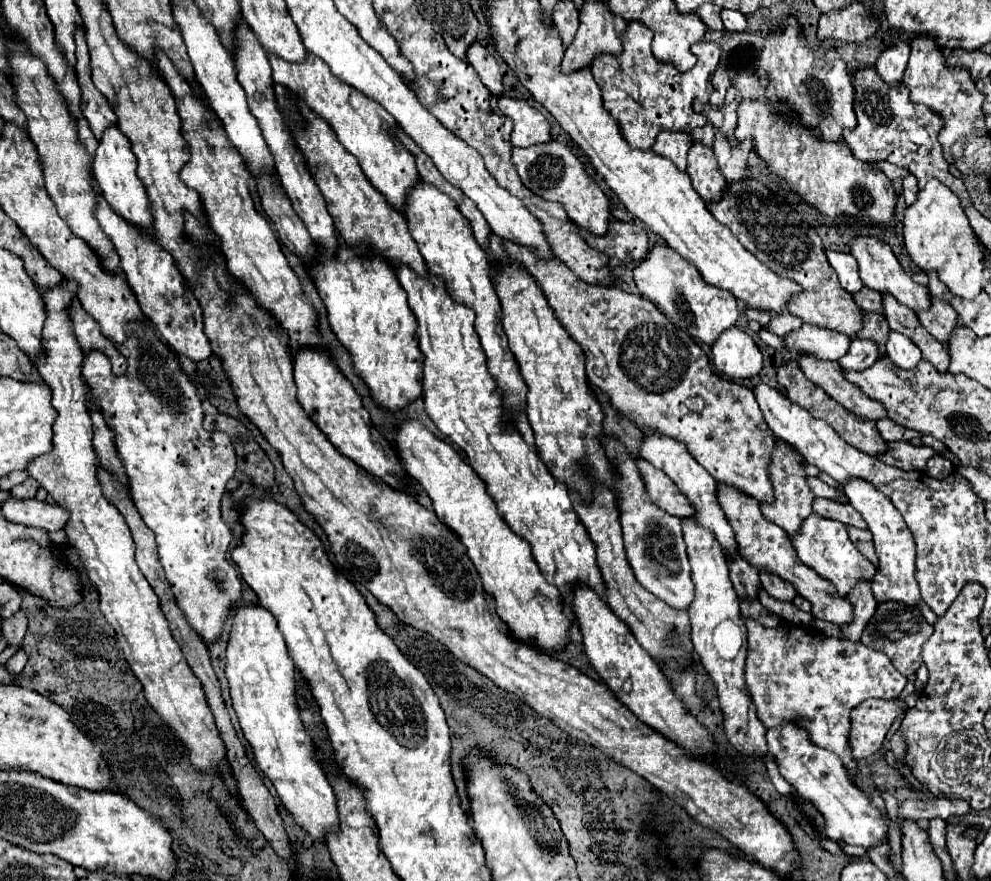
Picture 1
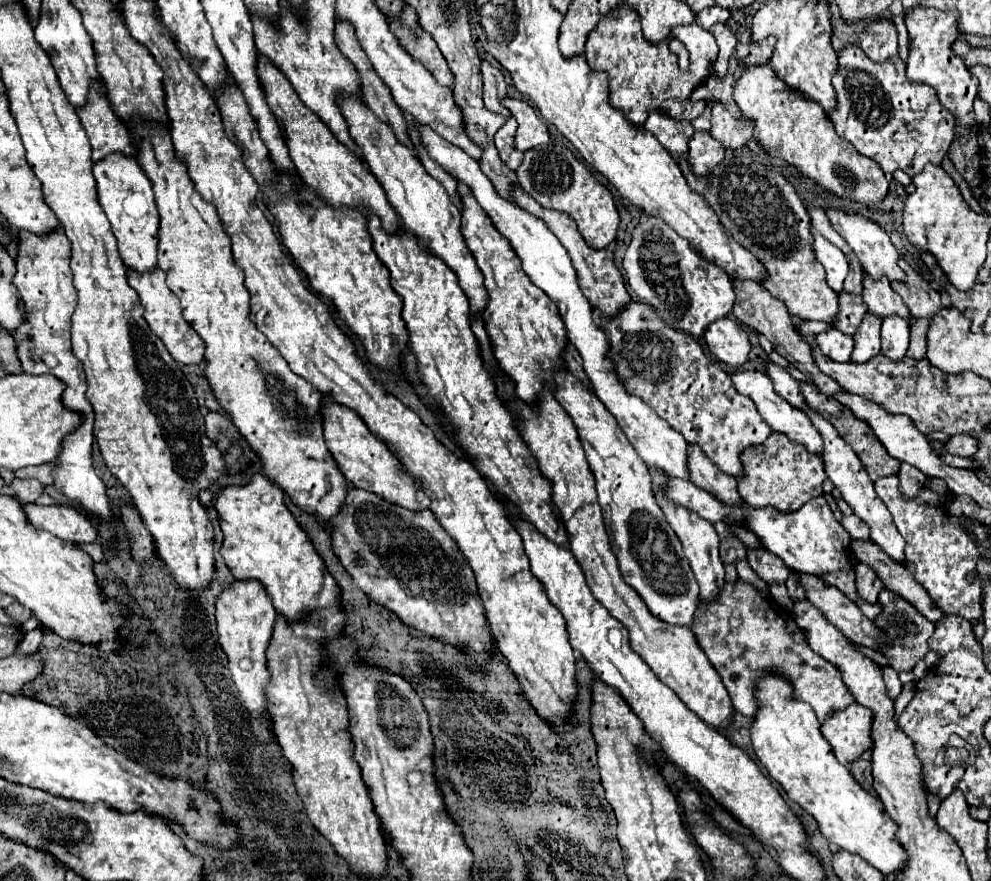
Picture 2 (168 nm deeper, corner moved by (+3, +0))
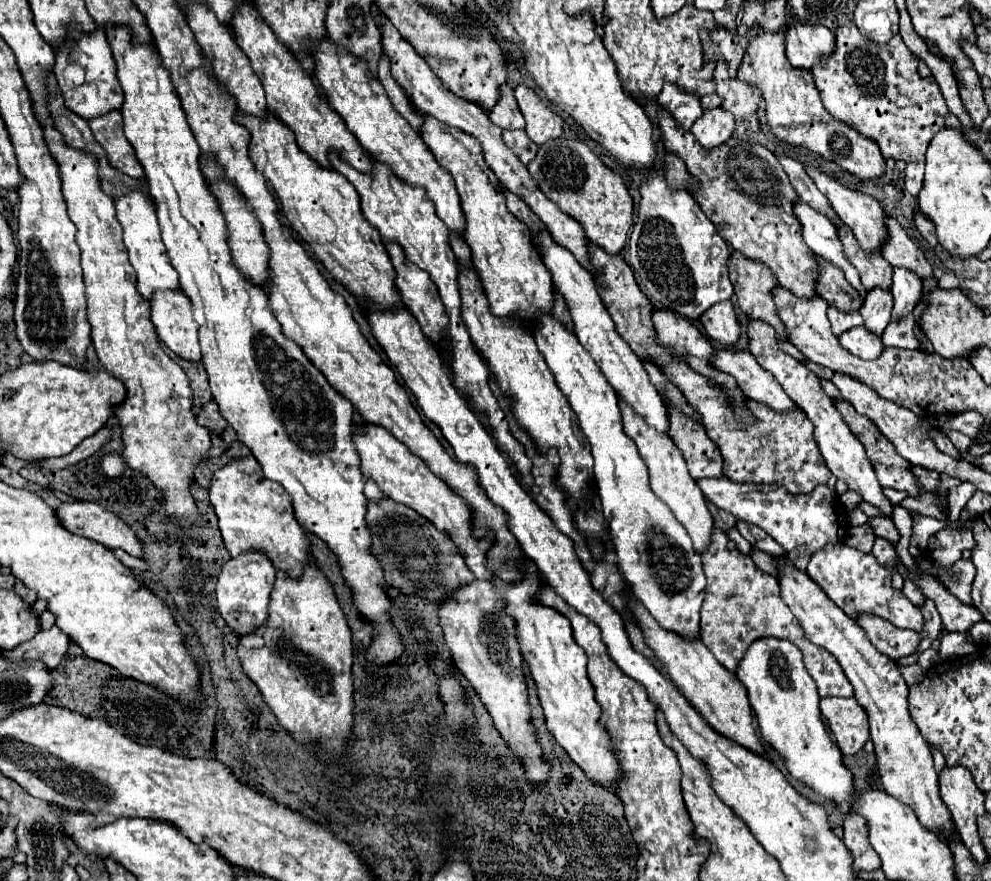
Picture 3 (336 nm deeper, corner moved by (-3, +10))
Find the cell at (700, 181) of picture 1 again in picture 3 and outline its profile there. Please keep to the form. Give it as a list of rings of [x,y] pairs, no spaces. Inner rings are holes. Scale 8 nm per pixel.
[[[719,106],[713,110],[705,110],[701,120],[697,120],[697,124],[693,124],[691,132],[695,134],[699,144],[709,150],[709,148],[715,148],[715,146],[723,144],[725,140],[729,140],[733,134],[733,126],[735,126],[733,116],[729,116],[729,112],[725,112]]]

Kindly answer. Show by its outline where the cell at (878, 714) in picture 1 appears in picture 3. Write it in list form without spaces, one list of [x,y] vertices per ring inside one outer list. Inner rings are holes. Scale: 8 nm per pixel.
[[[825,696],[821,698],[819,708],[837,740],[841,754],[857,754],[869,740],[867,714],[857,704],[857,700]]]

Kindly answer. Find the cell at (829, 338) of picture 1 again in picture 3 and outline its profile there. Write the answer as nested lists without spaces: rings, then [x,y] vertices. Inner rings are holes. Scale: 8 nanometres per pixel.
[[[865,326],[851,328],[849,332],[839,336],[839,342],[845,350],[849,350],[853,356],[859,356],[863,360],[875,360],[883,352],[883,342],[879,336],[873,336],[873,332],[867,332]]]

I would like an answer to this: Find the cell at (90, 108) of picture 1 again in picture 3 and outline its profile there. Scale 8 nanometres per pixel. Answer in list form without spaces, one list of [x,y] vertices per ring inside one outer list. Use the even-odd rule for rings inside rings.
[[[109,112],[101,118],[89,120],[89,128],[95,136],[95,140],[103,146],[103,150],[109,156],[109,162],[119,172],[131,176],[131,178],[145,178],[143,168],[139,160],[135,158],[133,146],[123,134],[123,118],[121,112]]]

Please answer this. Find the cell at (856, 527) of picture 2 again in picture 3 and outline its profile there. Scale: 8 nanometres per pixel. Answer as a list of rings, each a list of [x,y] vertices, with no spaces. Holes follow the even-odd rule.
[[[871,518],[869,524],[873,526],[875,536],[881,536],[881,538],[893,542],[893,544],[899,542],[899,536],[901,536],[901,534],[899,534],[899,530],[895,528],[895,524],[893,524],[891,518]]]

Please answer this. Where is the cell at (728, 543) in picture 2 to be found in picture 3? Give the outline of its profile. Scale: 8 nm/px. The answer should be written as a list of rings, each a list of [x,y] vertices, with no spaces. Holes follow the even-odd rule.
[[[707,504],[707,508],[709,508],[711,516],[713,516],[713,524],[715,524],[715,528],[729,530],[729,528],[735,526],[735,516],[733,516],[733,514],[729,514],[729,512],[725,512],[725,510],[719,510],[719,508],[713,508],[711,504]]]

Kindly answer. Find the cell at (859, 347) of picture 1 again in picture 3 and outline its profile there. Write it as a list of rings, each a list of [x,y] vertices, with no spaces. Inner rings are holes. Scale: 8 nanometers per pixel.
[[[871,288],[863,308],[859,310],[865,320],[865,328],[881,336],[881,332],[891,320],[891,308],[893,308],[893,294],[883,288]]]

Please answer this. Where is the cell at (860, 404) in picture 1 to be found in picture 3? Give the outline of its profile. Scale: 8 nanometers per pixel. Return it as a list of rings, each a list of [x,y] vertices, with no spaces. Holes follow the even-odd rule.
[[[737,250],[731,252],[727,266],[731,282],[735,286],[739,308],[745,314],[751,314],[753,318],[771,324],[777,330],[777,334],[785,338],[785,328],[777,316],[773,302],[773,288],[777,286],[773,272],[759,260],[751,260]]]

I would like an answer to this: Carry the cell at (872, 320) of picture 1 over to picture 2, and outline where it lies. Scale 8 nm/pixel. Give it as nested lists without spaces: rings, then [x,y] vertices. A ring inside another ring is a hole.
[[[841,292],[839,294],[839,318],[837,318],[837,322],[833,326],[837,330],[841,330],[843,334],[855,334],[867,312],[869,310],[867,310],[861,296]]]

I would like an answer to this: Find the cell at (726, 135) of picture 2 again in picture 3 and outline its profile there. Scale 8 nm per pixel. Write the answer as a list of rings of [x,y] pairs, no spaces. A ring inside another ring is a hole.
[[[719,60],[715,68],[715,84],[717,94],[723,98],[723,108],[735,116],[735,120],[743,120],[757,112],[761,102],[761,90],[745,84],[739,78],[731,78],[727,70],[727,62]]]

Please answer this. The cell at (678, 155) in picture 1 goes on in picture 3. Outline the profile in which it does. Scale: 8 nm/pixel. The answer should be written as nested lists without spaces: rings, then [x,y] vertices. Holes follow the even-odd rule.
[[[669,82],[663,86],[661,94],[657,96],[657,102],[661,108],[671,112],[673,118],[677,120],[677,124],[683,126],[685,130],[689,130],[693,126],[693,122],[703,114],[703,108],[701,108],[701,102],[697,96],[687,94]]]

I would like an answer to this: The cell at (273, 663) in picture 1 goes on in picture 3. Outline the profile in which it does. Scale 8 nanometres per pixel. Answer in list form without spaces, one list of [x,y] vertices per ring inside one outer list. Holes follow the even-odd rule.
[[[247,552],[235,558],[229,558],[223,564],[223,570],[217,578],[217,608],[225,618],[227,626],[235,630],[235,634],[253,632],[267,620],[267,604],[269,594],[275,582],[273,562],[263,552]]]

